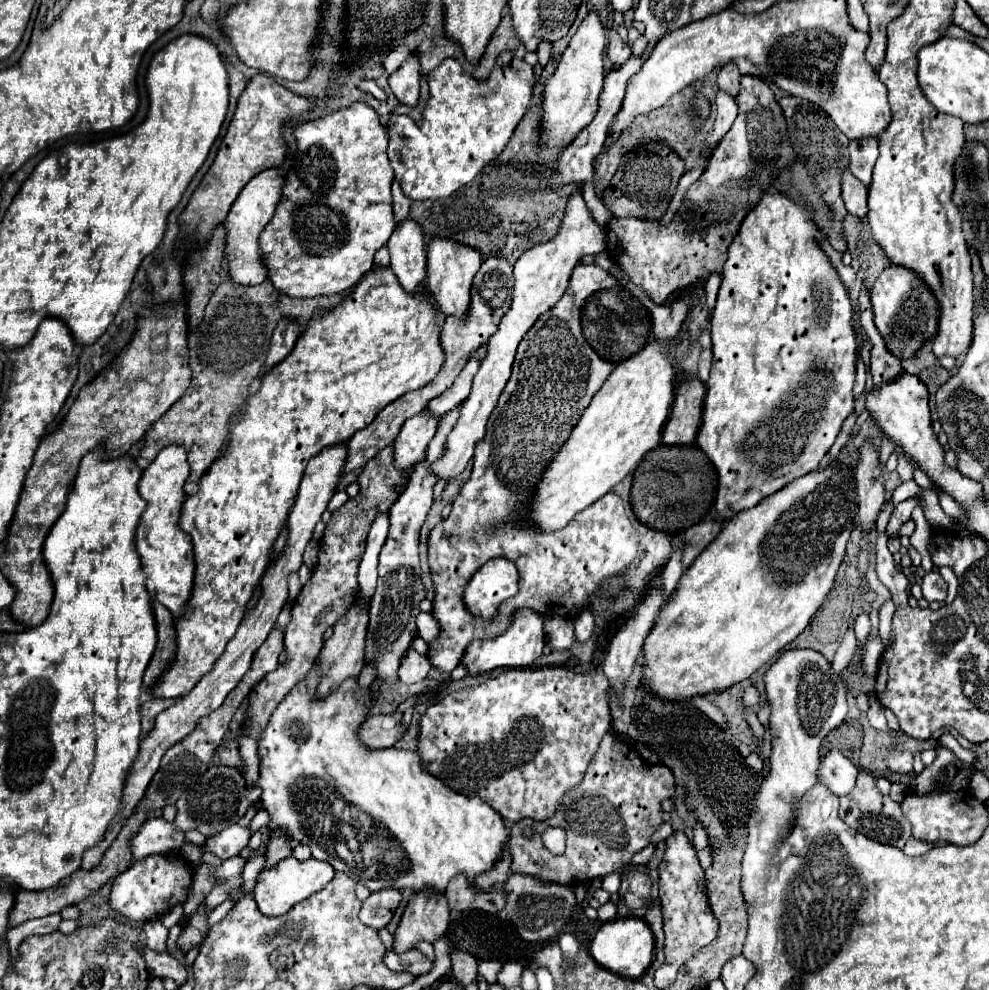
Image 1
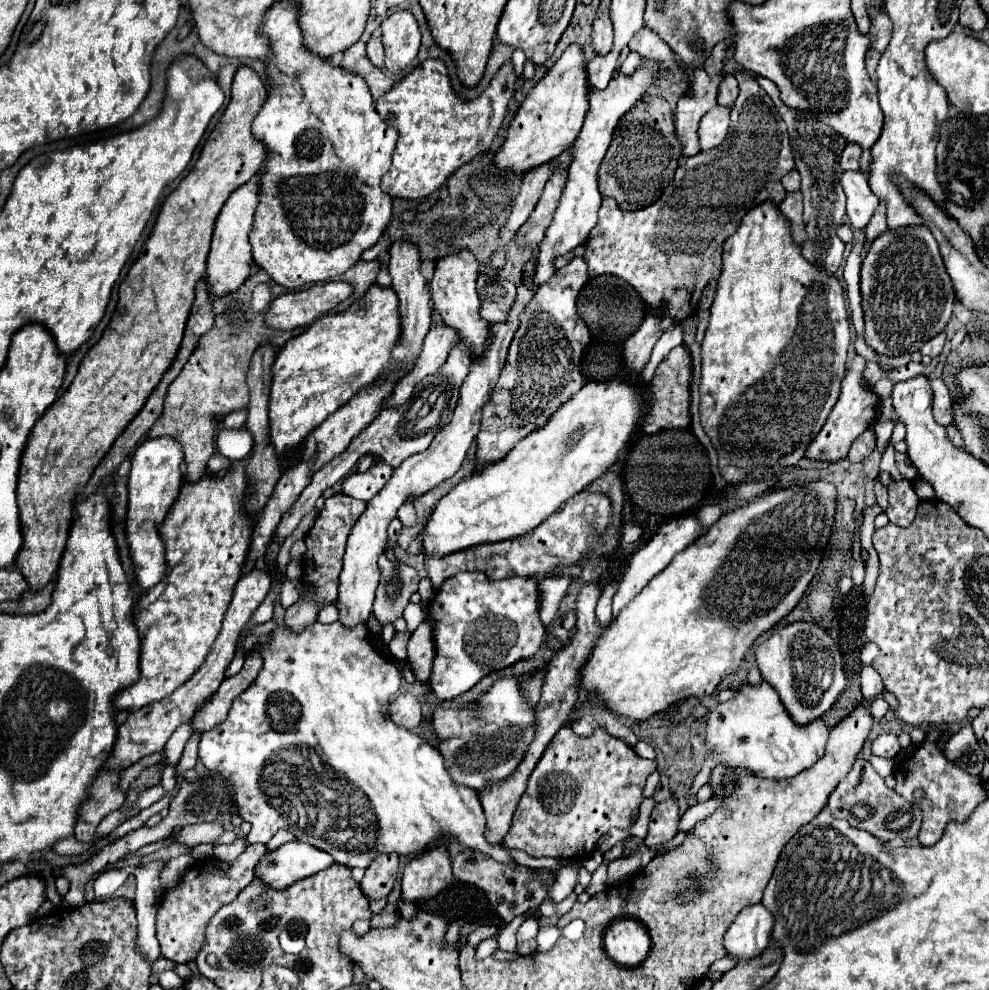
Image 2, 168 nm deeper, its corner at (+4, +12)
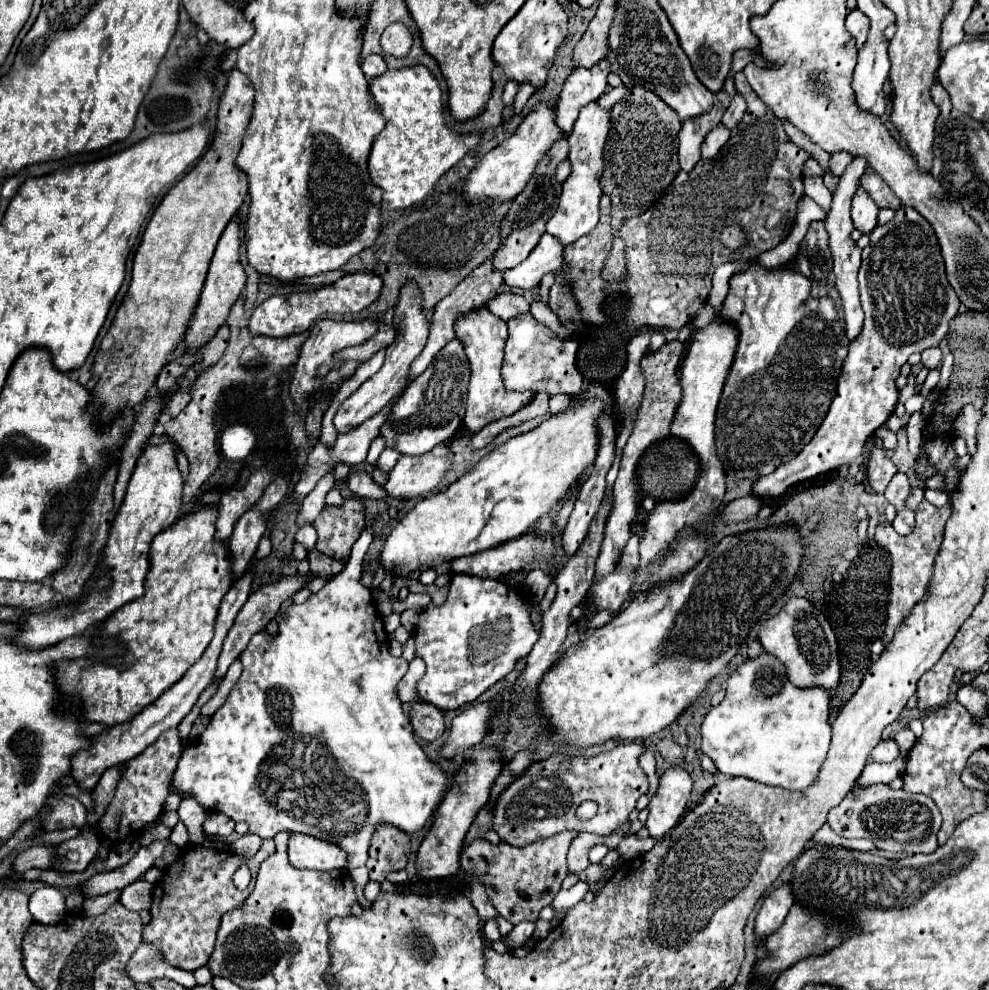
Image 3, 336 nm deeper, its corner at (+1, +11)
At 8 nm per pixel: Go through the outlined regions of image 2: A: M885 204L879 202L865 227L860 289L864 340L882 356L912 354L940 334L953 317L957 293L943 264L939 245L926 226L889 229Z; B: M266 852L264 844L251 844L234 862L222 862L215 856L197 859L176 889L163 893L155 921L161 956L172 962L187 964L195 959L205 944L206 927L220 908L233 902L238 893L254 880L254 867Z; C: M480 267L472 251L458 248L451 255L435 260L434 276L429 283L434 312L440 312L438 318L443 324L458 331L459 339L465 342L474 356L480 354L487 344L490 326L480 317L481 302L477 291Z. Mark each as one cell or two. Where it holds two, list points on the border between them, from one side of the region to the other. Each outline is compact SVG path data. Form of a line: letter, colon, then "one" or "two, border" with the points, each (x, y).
A: two, border (889, 229), (870, 243), (866, 248), (863, 258)
B: one
C: one

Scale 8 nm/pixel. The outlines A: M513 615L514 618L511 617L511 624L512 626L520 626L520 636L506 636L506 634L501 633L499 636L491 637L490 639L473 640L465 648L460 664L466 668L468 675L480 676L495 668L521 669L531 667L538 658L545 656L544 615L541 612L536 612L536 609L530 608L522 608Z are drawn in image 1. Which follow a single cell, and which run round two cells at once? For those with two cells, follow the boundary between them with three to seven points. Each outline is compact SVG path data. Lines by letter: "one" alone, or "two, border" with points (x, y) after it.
A: one

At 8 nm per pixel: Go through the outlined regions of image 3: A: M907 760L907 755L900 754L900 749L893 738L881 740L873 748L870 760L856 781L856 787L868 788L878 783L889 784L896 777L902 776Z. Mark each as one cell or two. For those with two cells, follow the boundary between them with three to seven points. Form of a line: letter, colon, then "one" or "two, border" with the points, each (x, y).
A: two, border (899, 753), (889, 762), (870, 760)

